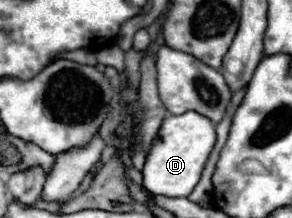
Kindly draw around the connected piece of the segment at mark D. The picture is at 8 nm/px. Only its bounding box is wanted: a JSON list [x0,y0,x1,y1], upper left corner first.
[144,112,216,196]

